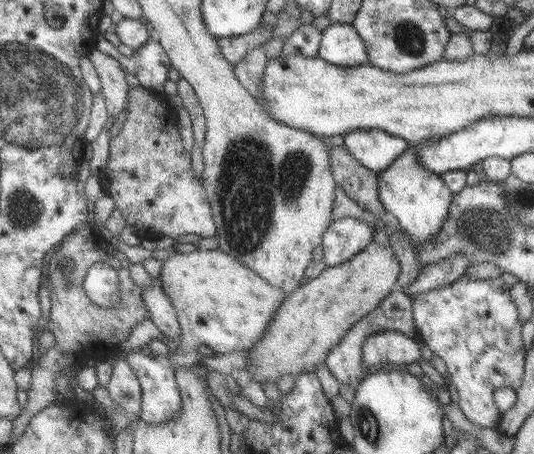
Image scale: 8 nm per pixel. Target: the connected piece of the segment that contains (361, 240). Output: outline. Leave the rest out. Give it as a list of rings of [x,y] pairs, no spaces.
[[[362,219],[334,221],[324,234],[324,260],[334,267],[350,261],[373,242],[376,229]]]

